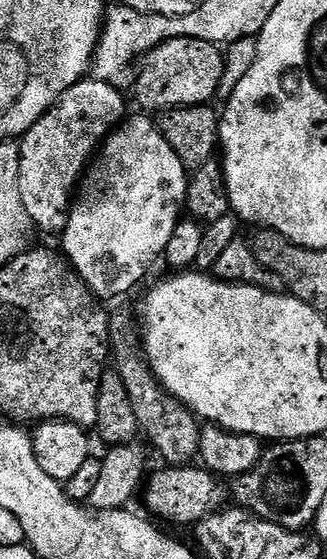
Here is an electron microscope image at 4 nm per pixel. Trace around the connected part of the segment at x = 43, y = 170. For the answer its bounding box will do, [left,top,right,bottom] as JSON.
[18,78,125,233]

